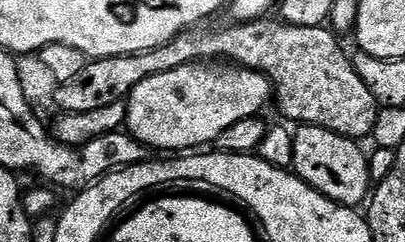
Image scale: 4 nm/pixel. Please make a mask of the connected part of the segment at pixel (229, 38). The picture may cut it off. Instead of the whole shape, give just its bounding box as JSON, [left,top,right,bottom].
[54,18,380,142]

